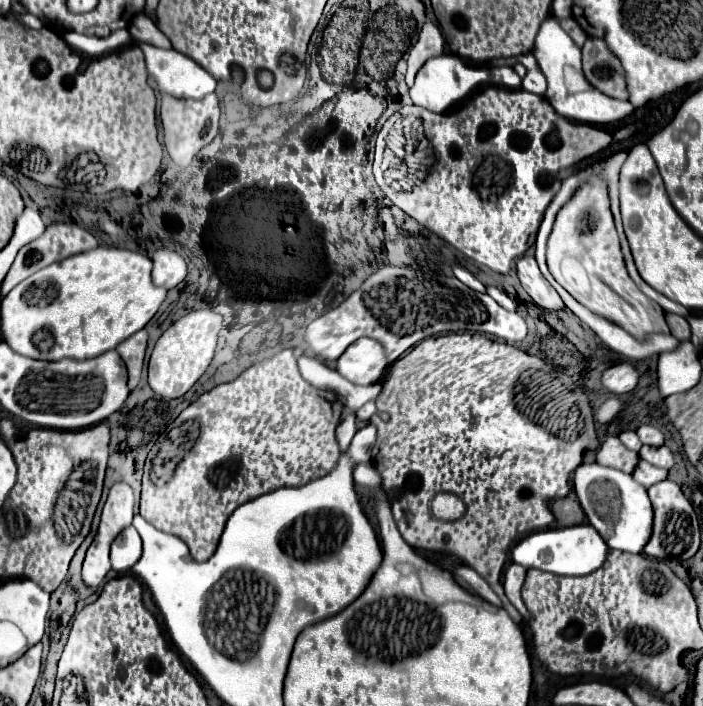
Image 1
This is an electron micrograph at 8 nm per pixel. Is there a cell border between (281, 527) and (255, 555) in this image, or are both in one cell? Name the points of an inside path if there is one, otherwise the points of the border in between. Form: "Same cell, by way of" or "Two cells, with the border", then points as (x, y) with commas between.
Same cell, by way of (268, 537)

